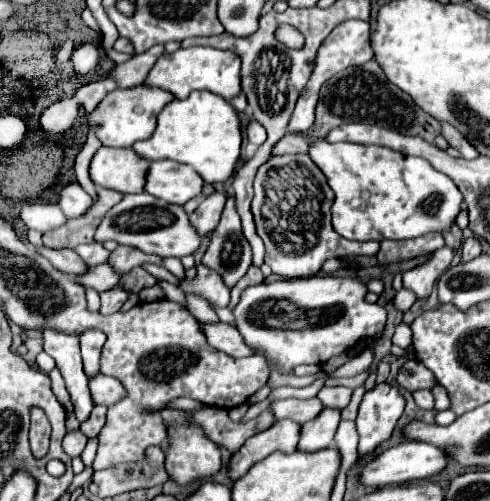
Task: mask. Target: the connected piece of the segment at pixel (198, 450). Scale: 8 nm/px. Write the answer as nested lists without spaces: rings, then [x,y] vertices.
[[[163,409],[159,412],[164,421],[168,421],[168,437],[170,437],[170,451],[166,455],[166,471],[174,481],[180,485],[188,485],[192,481],[204,481],[206,477],[214,475],[222,461],[220,461],[220,449],[216,443],[212,443],[198,427],[186,425],[184,411],[172,411]]]

